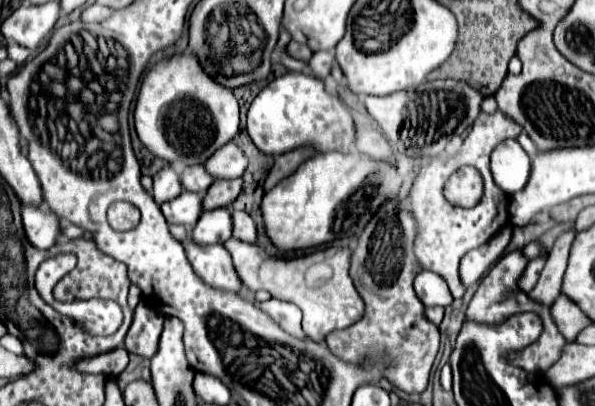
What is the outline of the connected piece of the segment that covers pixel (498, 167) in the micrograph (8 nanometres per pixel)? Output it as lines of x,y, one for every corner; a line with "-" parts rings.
505,139
491,153
493,179
507,195
525,187
525,181
529,181
529,167
531,159
515,139

